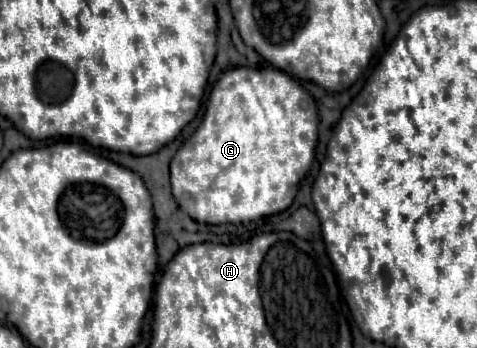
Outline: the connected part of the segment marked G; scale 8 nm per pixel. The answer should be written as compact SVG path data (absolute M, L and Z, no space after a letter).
M233 68L227 70L219 82L215 84L215 88L211 90L209 96L209 104L205 110L205 116L199 124L199 128L195 130L195 134L177 150L177 154L171 160L171 190L173 190L173 198L177 200L179 208L189 214L193 220L201 222L201 224L245 224L245 222L253 222L259 220L263 216L271 216L277 212L283 212L291 206L301 180L305 178L305 174L311 168L313 156L315 156L315 144L317 144L317 106L313 102L313 98L301 88L301 84L297 80L293 80L289 74L277 70L277 68Z

